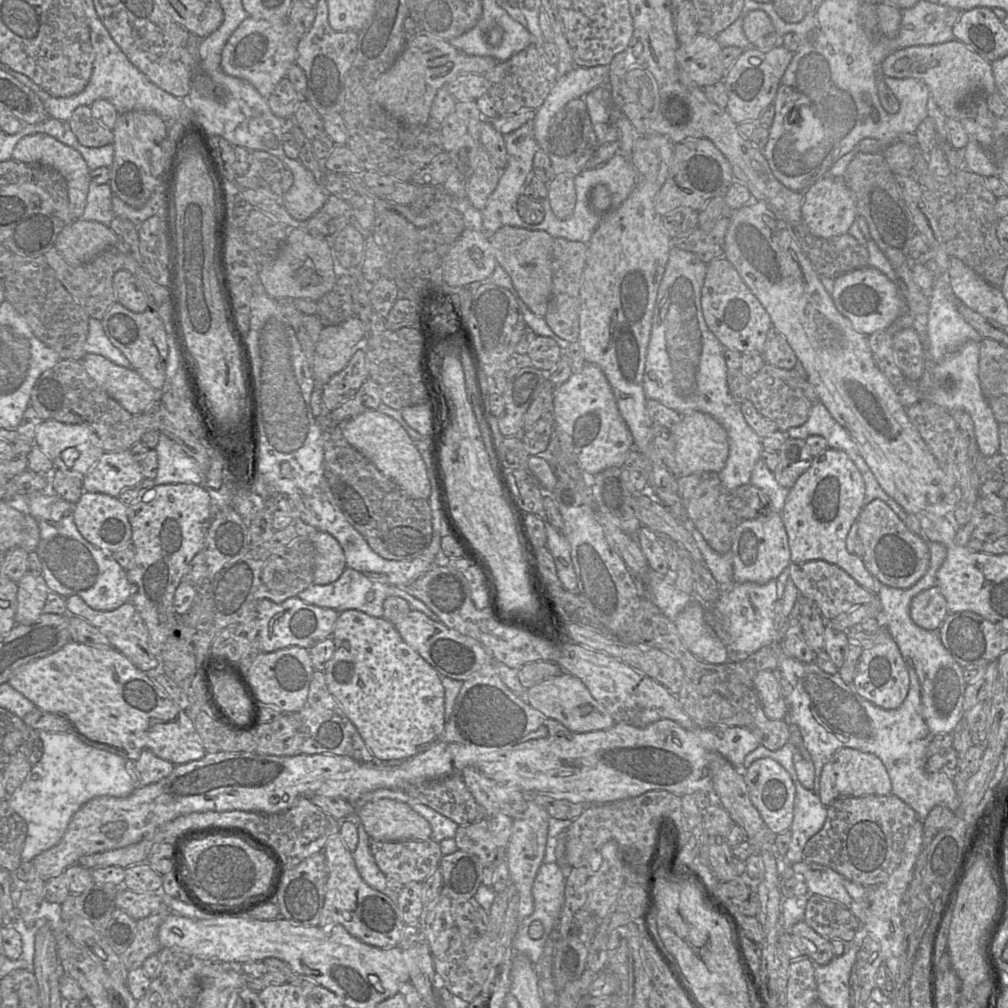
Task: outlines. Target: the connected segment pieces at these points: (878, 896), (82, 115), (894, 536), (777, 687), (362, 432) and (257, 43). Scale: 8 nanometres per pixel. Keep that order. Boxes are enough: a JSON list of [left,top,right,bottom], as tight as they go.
[[802,794,923,987],[68,106,113,148],[856,500,930,589],[753,671,788,720],[342,410,431,499],[221,16,301,99]]

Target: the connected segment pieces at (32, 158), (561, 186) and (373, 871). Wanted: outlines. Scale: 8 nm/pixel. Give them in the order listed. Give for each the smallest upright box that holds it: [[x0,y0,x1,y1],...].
[[12,133,92,221],[547,174,577,219],[352,821,398,903]]

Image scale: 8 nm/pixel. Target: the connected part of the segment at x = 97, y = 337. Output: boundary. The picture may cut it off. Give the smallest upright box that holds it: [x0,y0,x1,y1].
[85,317,132,367]

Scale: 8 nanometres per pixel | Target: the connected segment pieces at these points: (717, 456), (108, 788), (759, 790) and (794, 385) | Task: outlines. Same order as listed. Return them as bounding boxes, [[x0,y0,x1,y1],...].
[[673,411,729,476],[6,731,139,861],[737,758,796,835],[748,363,813,431]]

